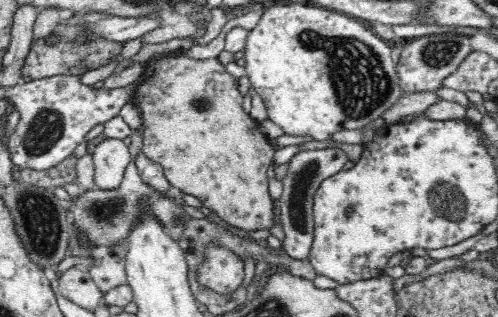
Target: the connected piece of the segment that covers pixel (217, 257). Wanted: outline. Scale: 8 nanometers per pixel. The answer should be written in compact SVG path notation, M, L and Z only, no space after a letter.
M210 248L208 260L200 266L200 281L220 292L234 290L244 278L244 262L240 262L229 250Z

